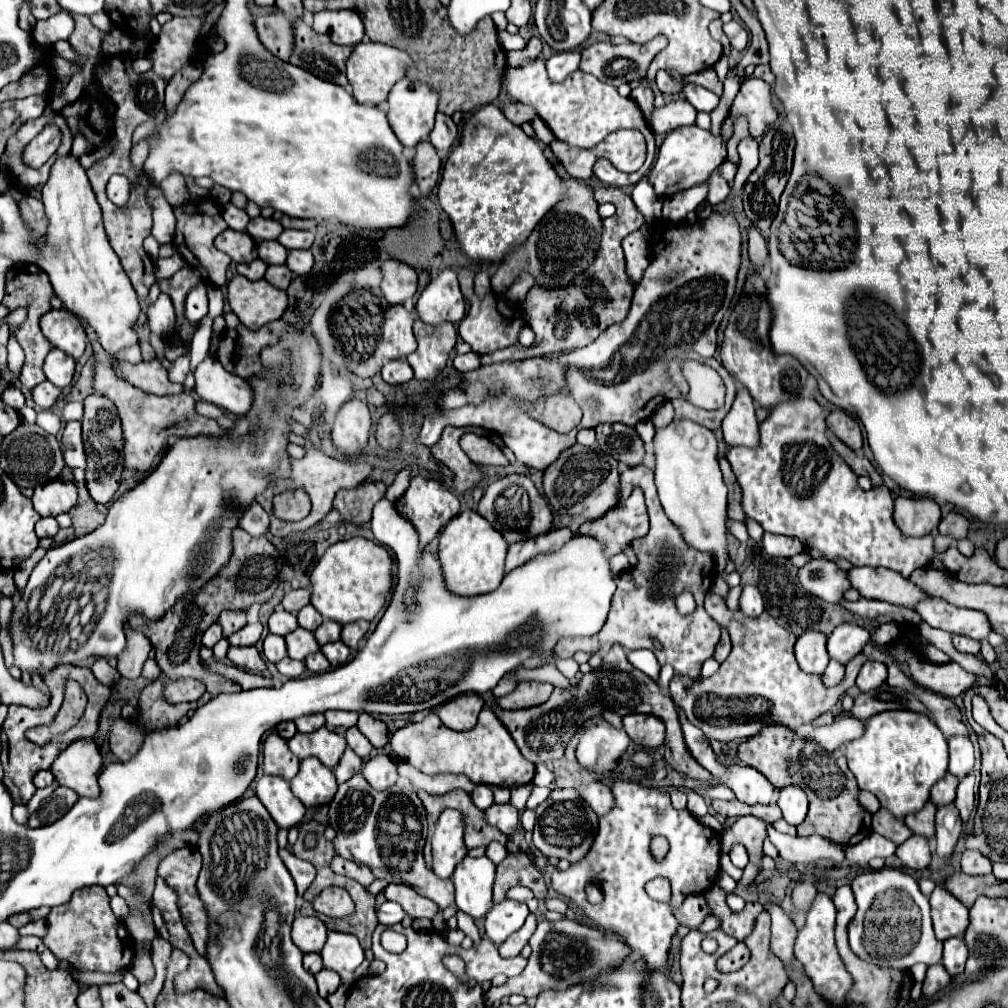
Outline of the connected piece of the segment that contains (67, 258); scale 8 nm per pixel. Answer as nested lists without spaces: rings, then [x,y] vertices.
[[[60,157],[52,165],[50,179],[42,189],[42,203],[46,207],[48,229],[38,267],[50,277],[54,293],[84,325],[88,323],[96,329],[100,343],[108,353],[114,355],[120,349],[136,345],[138,331],[134,325],[140,315],[140,303],[118,255],[108,243],[100,205],[96,203],[86,171],[76,157]]]

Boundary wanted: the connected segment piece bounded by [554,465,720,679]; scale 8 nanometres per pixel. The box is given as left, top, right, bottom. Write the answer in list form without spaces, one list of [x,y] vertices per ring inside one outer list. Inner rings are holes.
[[[638,465],[638,467],[632,467],[632,469],[626,469],[622,471],[620,475],[620,501],[624,501],[624,485],[638,485],[644,495],[646,495],[646,507],[648,507],[648,515],[650,515],[650,531],[648,535],[640,537],[640,539],[634,539],[632,541],[632,549],[638,557],[638,565],[624,571],[622,575],[616,577],[616,593],[612,597],[612,605],[610,605],[610,613],[608,613],[608,619],[604,623],[604,627],[592,635],[592,637],[568,637],[568,639],[560,639],[560,643],[556,645],[556,655],[566,659],[566,657],[574,657],[576,651],[584,651],[584,653],[598,653],[600,647],[604,645],[622,645],[626,649],[650,649],[658,663],[660,665],[672,665],[674,671],[678,675],[686,675],[686,677],[700,677],[700,669],[702,669],[702,663],[706,659],[710,659],[714,655],[714,647],[720,639],[720,625],[704,611],[704,595],[710,591],[710,585],[714,581],[714,575],[716,575],[716,567],[714,567],[714,561],[710,555],[704,555],[692,547],[688,547],[680,535],[680,531],[672,525],[672,521],[666,517],[660,501],[658,501],[658,493],[656,493],[656,485],[654,485],[654,473],[646,467],[646,465]],[[680,591],[690,591],[696,599],[696,611],[690,613],[690,615],[680,615],[674,607],[674,597],[680,593]],[[654,641],[660,641],[662,645],[662,651],[658,651],[654,647]]]

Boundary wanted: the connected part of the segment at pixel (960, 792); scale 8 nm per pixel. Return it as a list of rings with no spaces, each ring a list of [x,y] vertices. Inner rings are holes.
[[[968,773],[964,779],[960,779],[960,785],[956,789],[956,807],[960,811],[962,821],[968,821],[972,809],[974,809],[974,773]]]

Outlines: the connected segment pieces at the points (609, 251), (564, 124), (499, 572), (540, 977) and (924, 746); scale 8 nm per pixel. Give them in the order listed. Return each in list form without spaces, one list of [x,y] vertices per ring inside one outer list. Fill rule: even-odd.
[[[596,187],[594,191],[595,200],[598,204],[612,203],[616,207],[616,215],[602,219],[602,239],[600,239],[600,251],[596,253],[596,259],[592,263],[592,267],[588,267],[584,273],[576,275],[576,279],[562,289],[544,289],[544,287],[532,287],[526,295],[526,301],[522,303],[522,311],[570,311],[568,313],[568,343],[566,337],[558,341],[558,335],[552,335],[552,323],[544,319],[542,329],[534,327],[536,337],[540,339],[538,343],[534,343],[532,347],[522,347],[522,345],[512,345],[494,353],[486,353],[480,357],[482,365],[492,365],[492,363],[500,363],[500,361],[522,361],[522,359],[530,359],[530,357],[544,357],[550,353],[564,353],[564,351],[572,351],[584,345],[590,345],[600,333],[604,333],[610,325],[620,323],[632,303],[632,295],[634,295],[634,283],[626,273],[626,261],[624,261],[624,253],[622,253],[622,239],[630,233],[636,231],[636,227],[644,225],[644,215],[640,215],[640,211],[636,211],[636,205],[632,203],[632,199],[620,189],[606,189],[606,187]],[[548,335],[550,335],[550,343],[554,343],[554,349],[546,349],[548,343]]]
[[[542,59],[528,61],[522,67],[510,67],[508,65],[506,71],[508,73],[504,75],[504,85],[506,85],[508,95],[514,101],[530,103],[538,111],[540,119],[556,135],[556,139],[560,139],[568,145],[594,147],[608,133],[618,131],[618,129],[638,129],[646,137],[648,153],[646,153],[644,165],[634,173],[620,173],[610,161],[598,159],[594,165],[594,175],[596,175],[596,179],[600,179],[600,183],[604,183],[608,187],[628,187],[628,185],[636,185],[650,171],[652,161],[654,161],[654,153],[656,153],[654,133],[650,131],[650,127],[648,127],[648,123],[646,123],[646,119],[644,119],[644,115],[642,115],[642,111],[634,99],[622,97],[616,87],[610,87],[608,83],[602,83],[584,71],[574,71],[562,83],[552,83],[546,75],[546,67],[544,67]]]
[[[462,511],[440,531],[438,557],[446,585],[456,595],[482,595],[494,591],[504,577],[506,539],[476,511]]]
[[[566,917],[556,923],[540,921],[528,945],[532,947],[532,955],[528,957],[526,969],[520,975],[510,977],[504,985],[492,987],[486,993],[488,1003],[510,997],[514,993],[520,993],[524,997],[536,997],[540,991],[546,991],[546,989],[556,989],[556,991],[566,989],[570,985],[594,979],[602,969],[604,971],[614,969],[616,963],[628,955],[628,947],[622,941],[610,935],[604,935],[598,929],[590,929],[586,925],[570,921]]]
[[[882,711],[866,719],[866,731],[860,739],[852,739],[840,747],[848,759],[858,787],[878,797],[880,805],[890,809],[896,817],[910,811],[920,811],[930,799],[930,787],[946,773],[948,743],[942,731],[928,715],[916,711]]]

